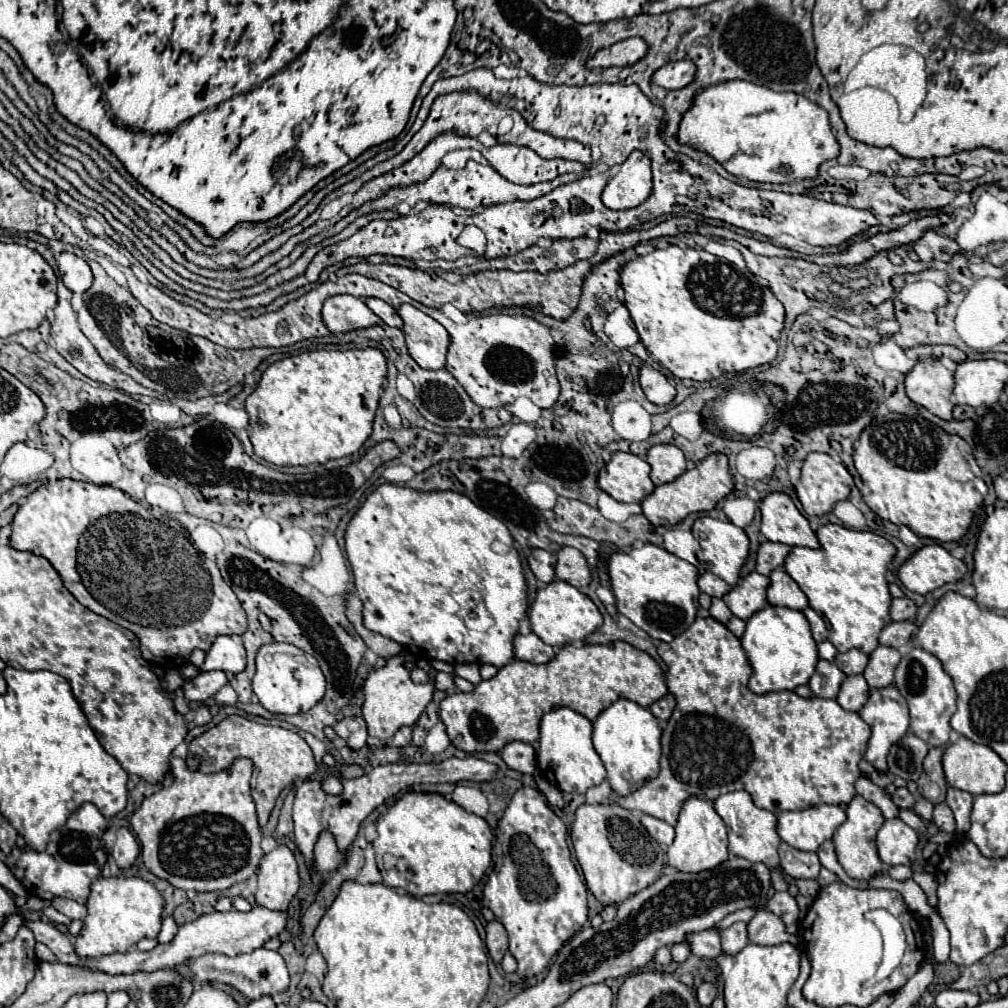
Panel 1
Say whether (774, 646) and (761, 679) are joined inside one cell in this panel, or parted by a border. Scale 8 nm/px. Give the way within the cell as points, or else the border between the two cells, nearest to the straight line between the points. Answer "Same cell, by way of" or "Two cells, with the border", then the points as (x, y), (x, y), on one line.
Same cell, by way of (778, 660)

